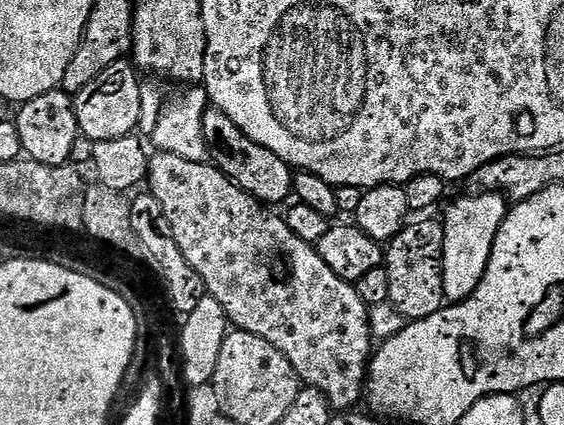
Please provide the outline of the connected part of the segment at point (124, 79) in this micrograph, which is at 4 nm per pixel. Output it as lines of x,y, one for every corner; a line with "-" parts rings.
119,64
108,68
108,72
96,76
96,80
92,80
92,84
88,84
88,88
81,90
74,98
74,111
82,136
90,137
94,142
103,142
123,138
137,131
138,121
142,118
142,82
138,79
139,71
133,65
126,65

